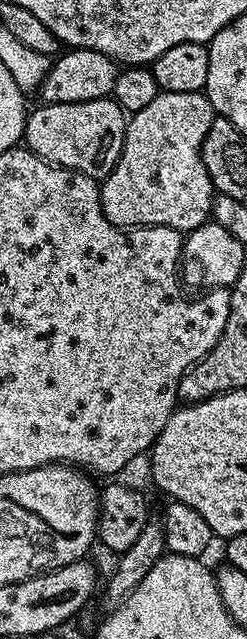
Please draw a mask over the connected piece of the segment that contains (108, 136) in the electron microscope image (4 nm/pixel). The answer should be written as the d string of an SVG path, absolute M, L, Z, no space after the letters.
M113 97L76 104L38 104L26 115L24 146L38 158L66 170L78 170L95 180L105 180L120 160L128 115Z

